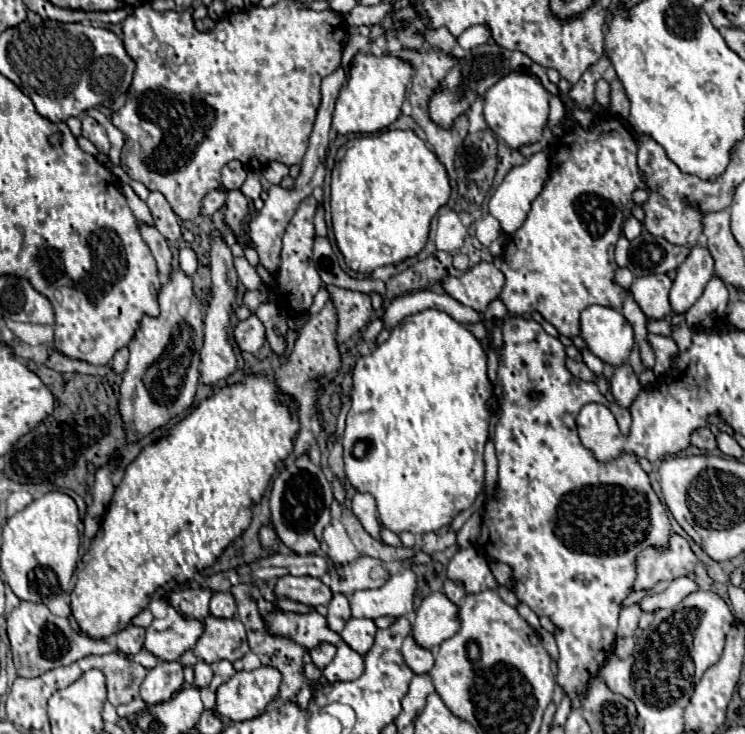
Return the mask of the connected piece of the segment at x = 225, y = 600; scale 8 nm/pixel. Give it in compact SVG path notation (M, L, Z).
M216 592L210 600L210 616L216 618L234 618L236 616L236 602L232 594Z

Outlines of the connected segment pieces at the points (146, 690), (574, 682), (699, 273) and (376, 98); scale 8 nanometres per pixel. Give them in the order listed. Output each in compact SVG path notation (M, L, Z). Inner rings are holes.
M160 660L144 678L140 686L140 696L146 704L160 704L170 700L184 684L184 674L180 662Z
M508 316L502 322L502 334L504 334L504 348L502 348L502 358L500 358L500 366L498 366L498 380L500 380L500 386L502 386L502 392L504 392L504 404L502 404L502 418L496 424L496 430L494 430L494 444L496 444L496 456L498 456L498 488L496 488L494 498L486 504L484 518L482 518L482 532L480 532L480 538L476 542L476 550L480 548L482 554L486 550L486 558L508 564L514 572L512 580L514 580L514 592L516 592L518 600L528 604L536 614L544 614L554 622L556 644L558 644L558 650L560 650L556 680L564 688L564 692L570 694L572 706L580 706L578 690L584 686L584 682L590 680L592 674L598 672L598 668L602 666L606 656L610 656L612 650L614 650L614 636L616 636L616 628L618 628L620 606L628 598L628 594L634 590L636 558L638 558L640 550L644 550L648 546L656 546L656 550L666 550L668 538L672 536L672 526L670 526L666 508L658 500L656 492L652 490L648 474L640 468L636 454L624 452L624 454L620 454L620 458L614 458L612 462L596 462L596 458L592 458L592 454L588 454L588 450L584 450L584 446L580 446L580 438L576 434L576 416L578 416L582 406L586 406L588 402L598 402L598 404L608 406L608 410L612 410L612 414L614 414L614 418L620 426L620 432L624 436L629 434L632 423L628 408L616 406L616 402L608 402L600 394L600 390L596 388L594 382L576 380L566 368L566 348L564 348L564 344L558 338L546 334L544 328L536 320L524 320L520 316Z
M692 246L688 258L676 272L676 280L670 292L672 312L686 312L704 292L706 282L714 274L712 254L708 254L708 246Z
M358 52L352 58L350 72L348 72L348 82L342 86L338 100L336 100L336 110L332 116L332 128L338 134L372 134L388 128L390 124L396 122L400 116L402 102L406 98L406 84L410 82L414 70L406 62L394 56L374 56L366 52Z

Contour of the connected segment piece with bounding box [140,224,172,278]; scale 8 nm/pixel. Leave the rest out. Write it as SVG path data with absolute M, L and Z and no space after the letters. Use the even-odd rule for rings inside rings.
M140 224L140 232L142 232L146 244L150 246L150 250L152 250L154 258L156 258L160 274L170 278L172 276L172 252L170 252L170 246L168 246L166 238L156 228L146 226L146 224Z

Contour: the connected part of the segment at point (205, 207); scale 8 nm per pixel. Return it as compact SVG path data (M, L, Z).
M224 188L212 190L204 198L204 202L202 202L202 214L214 214L214 212L218 212L224 206L224 202L226 202L226 190Z

